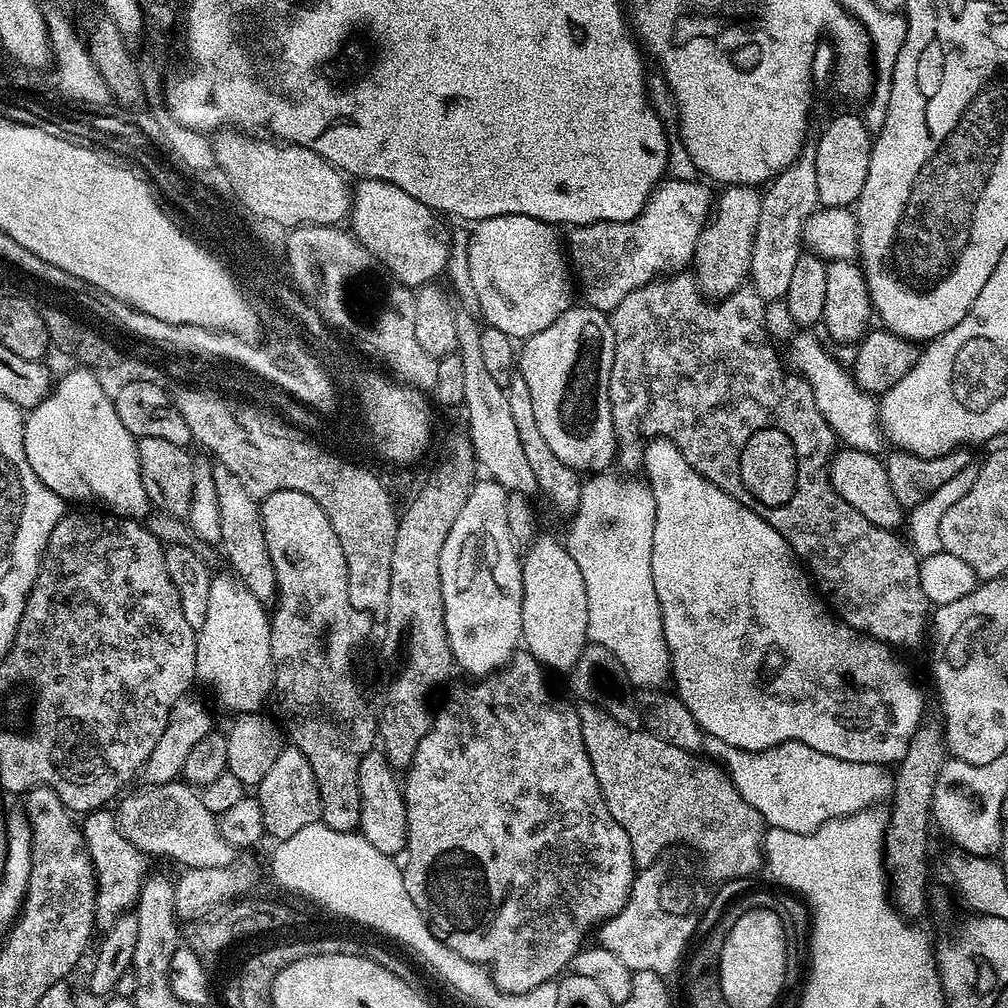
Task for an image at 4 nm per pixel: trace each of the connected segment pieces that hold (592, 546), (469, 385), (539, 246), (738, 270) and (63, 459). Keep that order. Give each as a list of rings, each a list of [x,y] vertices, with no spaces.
[[[605,470],[589,475],[587,479],[580,485],[580,497],[578,498],[578,506],[574,515],[571,517],[572,525],[569,526],[569,536],[566,537],[566,547],[570,557],[578,564],[582,572],[582,579],[586,588],[586,606],[589,612],[589,624],[587,639],[593,644],[601,644],[606,646],[606,650],[610,650],[610,654],[614,654],[614,658],[618,658],[618,662],[624,668],[624,674],[628,678],[629,685],[640,687],[640,690],[660,690],[669,683],[670,673],[672,671],[672,659],[668,653],[666,646],[666,638],[664,637],[664,627],[662,626],[662,610],[658,606],[658,594],[654,594],[654,578],[650,570],[650,554],[654,546],[654,518],[656,517],[656,507],[654,506],[654,498],[652,490],[648,487],[643,479],[627,480],[624,476],[615,476],[615,471]]]
[[[460,310],[456,313],[455,326],[458,339],[456,352],[462,358],[462,366],[465,367],[465,393],[462,406],[468,416],[466,431],[474,446],[476,461],[483,471],[484,469],[487,471],[485,473],[491,479],[496,479],[509,492],[532,496],[539,491],[537,479],[526,457],[526,450],[519,441],[507,389],[494,381],[487,372],[486,362],[483,361],[481,323],[473,313]]]
[[[508,214],[479,220],[473,228],[466,240],[470,280],[478,295],[481,317],[489,327],[501,330],[513,340],[525,340],[541,333],[573,305],[572,296],[576,294],[574,276],[562,236],[555,225],[530,215]]]
[[[730,184],[723,191],[721,196],[719,193],[715,197],[714,211],[708,225],[700,232],[694,257],[694,275],[701,289],[708,294],[713,292],[713,297],[716,298],[732,296],[738,289],[745,287],[752,271],[752,251],[760,214],[761,193],[755,187],[746,184]]]
[[[83,366],[73,369],[59,377],[46,399],[31,405],[25,415],[26,458],[40,481],[66,502],[97,500],[121,518],[143,521],[150,501],[142,484],[137,437],[122,426],[116,401],[100,385],[99,375]]]

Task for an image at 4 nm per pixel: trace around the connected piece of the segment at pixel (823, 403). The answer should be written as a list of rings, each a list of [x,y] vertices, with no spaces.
[[[796,330],[788,344],[786,360],[799,375],[807,380],[814,390],[814,402],[822,416],[836,432],[837,437],[847,447],[857,448],[863,452],[879,453],[880,440],[882,444],[882,429],[878,419],[878,404],[864,389],[856,385],[852,373],[844,368],[820,345],[820,340],[812,330]]]

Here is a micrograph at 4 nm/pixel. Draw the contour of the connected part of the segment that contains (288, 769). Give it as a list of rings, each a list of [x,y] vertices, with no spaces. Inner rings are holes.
[[[291,746],[282,748],[274,761],[274,766],[270,767],[258,785],[258,799],[262,806],[264,831],[269,837],[273,836],[273,841],[279,842],[290,838],[290,834],[298,834],[302,826],[310,826],[320,820],[318,782],[302,750]]]

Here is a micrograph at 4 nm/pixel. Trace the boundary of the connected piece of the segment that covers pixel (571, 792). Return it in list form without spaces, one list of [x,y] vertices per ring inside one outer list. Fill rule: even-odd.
[[[520,650],[492,675],[475,682],[464,682],[468,684],[454,689],[449,694],[448,701],[441,708],[439,705],[435,709],[432,728],[424,735],[422,742],[418,742],[414,758],[406,770],[405,776],[408,777],[403,777],[402,780],[408,827],[408,861],[403,861],[402,864],[406,894],[414,898],[414,906],[418,906],[422,918],[428,923],[428,929],[432,931],[434,938],[438,938],[438,942],[462,954],[462,958],[484,965],[497,989],[514,997],[534,990],[534,986],[542,986],[542,982],[556,980],[571,965],[574,954],[585,943],[584,935],[611,916],[618,915],[622,906],[626,906],[632,880],[638,871],[632,861],[630,838],[626,838],[626,830],[622,830],[622,826],[614,822],[598,786],[598,778],[594,778],[594,766],[582,742],[577,705],[571,699],[563,700],[548,685],[547,675],[549,673],[543,664],[527,650]]]

